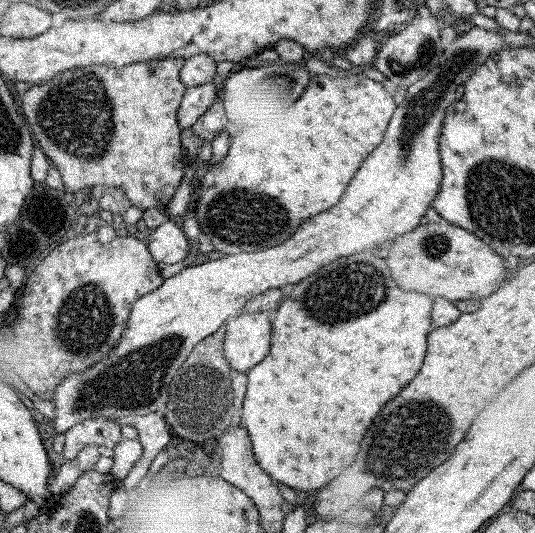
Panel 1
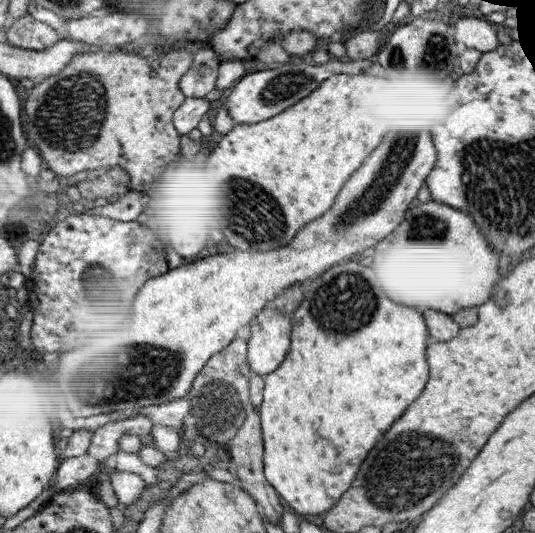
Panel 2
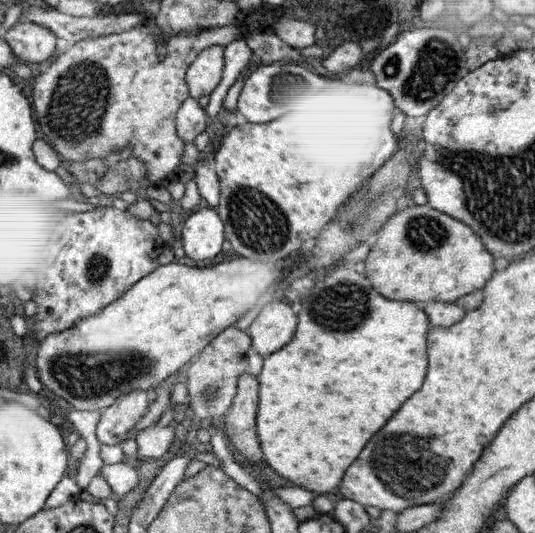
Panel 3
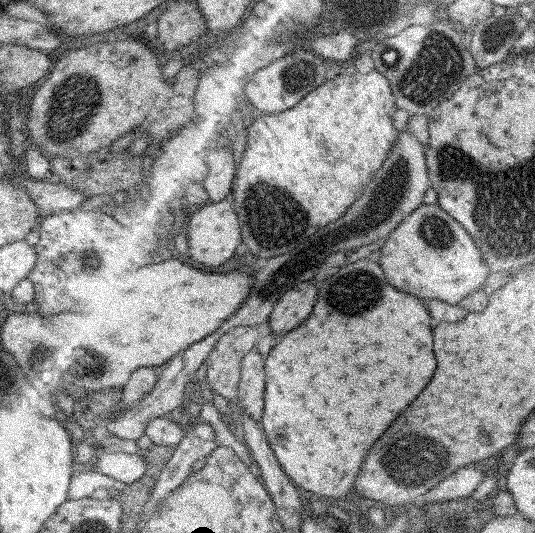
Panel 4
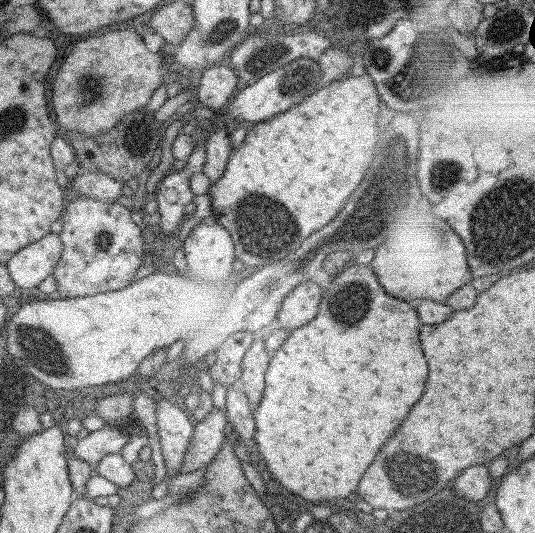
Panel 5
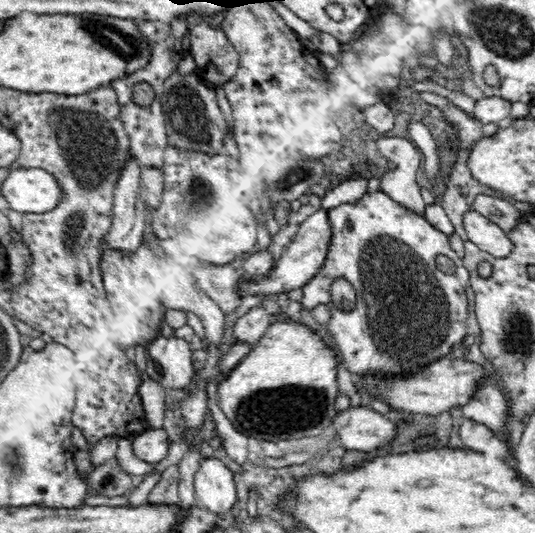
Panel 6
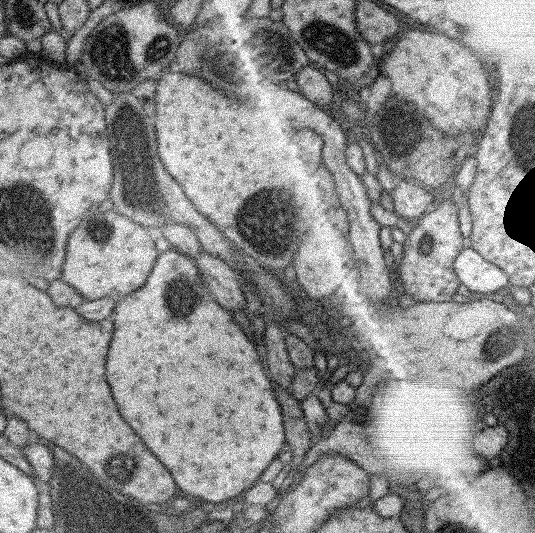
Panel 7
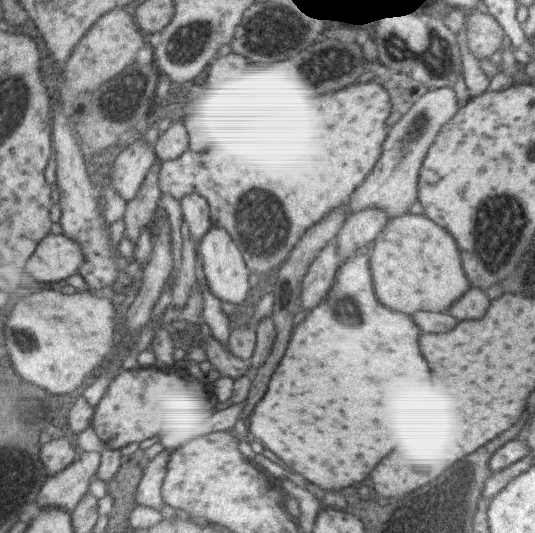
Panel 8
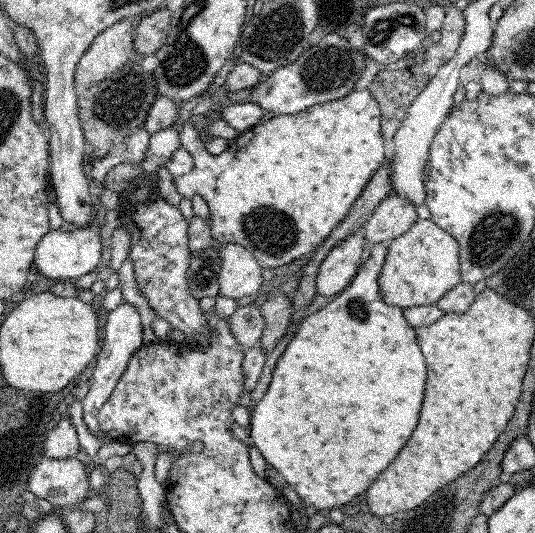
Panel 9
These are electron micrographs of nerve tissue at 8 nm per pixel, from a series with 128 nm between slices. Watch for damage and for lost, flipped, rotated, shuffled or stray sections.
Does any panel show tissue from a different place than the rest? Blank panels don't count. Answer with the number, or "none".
6

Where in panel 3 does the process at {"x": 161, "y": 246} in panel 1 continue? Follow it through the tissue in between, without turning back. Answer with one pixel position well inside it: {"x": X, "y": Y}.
{"x": 204, "y": 235}

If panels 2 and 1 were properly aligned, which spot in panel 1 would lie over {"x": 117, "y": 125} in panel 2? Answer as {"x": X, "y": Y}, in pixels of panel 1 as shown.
{"x": 122, "y": 122}

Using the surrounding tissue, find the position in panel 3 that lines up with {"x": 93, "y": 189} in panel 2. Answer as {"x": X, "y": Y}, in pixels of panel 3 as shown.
{"x": 101, "y": 188}

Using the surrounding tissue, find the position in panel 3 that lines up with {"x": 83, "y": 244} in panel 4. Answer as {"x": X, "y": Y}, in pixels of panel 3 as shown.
{"x": 99, "y": 236}

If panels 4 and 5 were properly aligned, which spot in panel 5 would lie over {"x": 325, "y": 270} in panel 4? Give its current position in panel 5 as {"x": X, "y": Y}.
{"x": 317, "y": 278}

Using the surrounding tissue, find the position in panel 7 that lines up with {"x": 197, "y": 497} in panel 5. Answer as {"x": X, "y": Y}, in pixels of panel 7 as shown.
{"x": 335, "y": 485}

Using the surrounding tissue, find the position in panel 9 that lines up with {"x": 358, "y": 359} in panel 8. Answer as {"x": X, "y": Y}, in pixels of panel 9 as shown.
{"x": 363, "y": 355}

